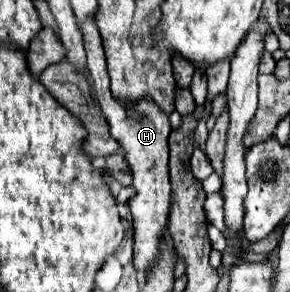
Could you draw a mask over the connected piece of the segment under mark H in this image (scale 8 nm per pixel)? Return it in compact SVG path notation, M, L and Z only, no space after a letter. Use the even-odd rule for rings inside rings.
M87 18L85 24L79 26L83 34L83 44L87 52L87 70L89 78L95 88L95 96L99 100L99 106L111 126L111 136L121 142L121 148L125 152L125 160L129 162L133 170L133 186L137 194L129 200L129 208L133 214L133 228L135 228L135 268L137 270L149 270L155 264L157 252L159 252L159 242L165 234L165 224L169 218L169 202L171 202L171 184L169 184L169 172L167 172L167 138L171 132L169 116L153 104L153 100L145 98L139 100L139 104L133 108L133 112L127 112L117 98L111 94L109 86L109 76L107 76L107 62L105 54L101 48L101 36L97 32L97 24L93 18Z

